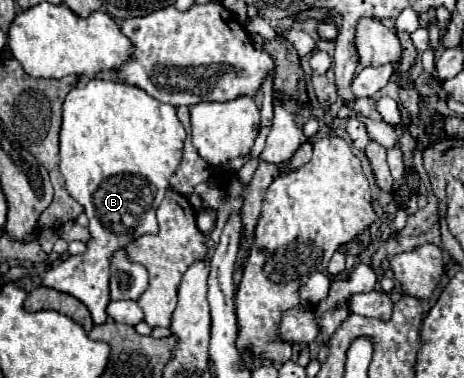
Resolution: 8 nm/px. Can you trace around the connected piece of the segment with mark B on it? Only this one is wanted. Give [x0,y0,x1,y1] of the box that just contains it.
[43,78,185,326]

